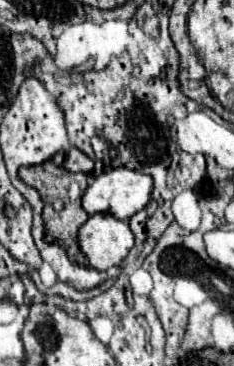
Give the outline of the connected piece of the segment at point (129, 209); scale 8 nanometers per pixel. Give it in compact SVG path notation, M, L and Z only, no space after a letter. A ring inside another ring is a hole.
M115 167L91 181L83 195L83 209L93 215L93 213L111 213L119 219L129 219L137 211L141 211L149 201L151 201L151 191L153 191L153 179L145 173L127 169L127 167Z

